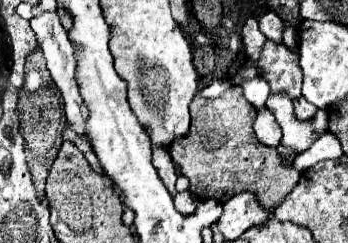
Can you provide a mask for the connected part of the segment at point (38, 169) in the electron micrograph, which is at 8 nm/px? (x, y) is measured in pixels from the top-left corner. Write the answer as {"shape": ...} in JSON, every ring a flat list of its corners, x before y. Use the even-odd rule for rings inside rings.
{"shape":[[41,51,27,57,25,83,23,83,23,89,19,91,19,115,21,115,21,135,25,139,27,167,31,171,33,185,39,193,39,201,43,201,45,199,45,191,43,191,45,179,47,179,47,173,63,143,63,129,65,129,67,119,65,119,65,109,63,109,63,97,45,67,45,59,43,59]]}

